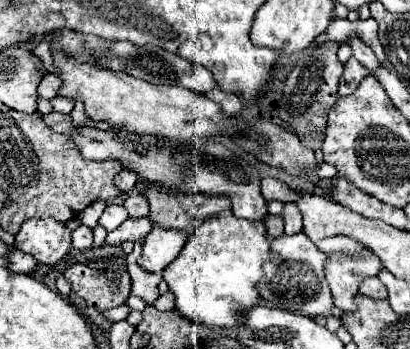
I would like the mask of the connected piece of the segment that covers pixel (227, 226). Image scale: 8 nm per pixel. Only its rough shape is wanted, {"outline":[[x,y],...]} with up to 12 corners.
{"outline":[[231,211],[189,235],[163,279],[177,311],[237,327],[273,253]]}

